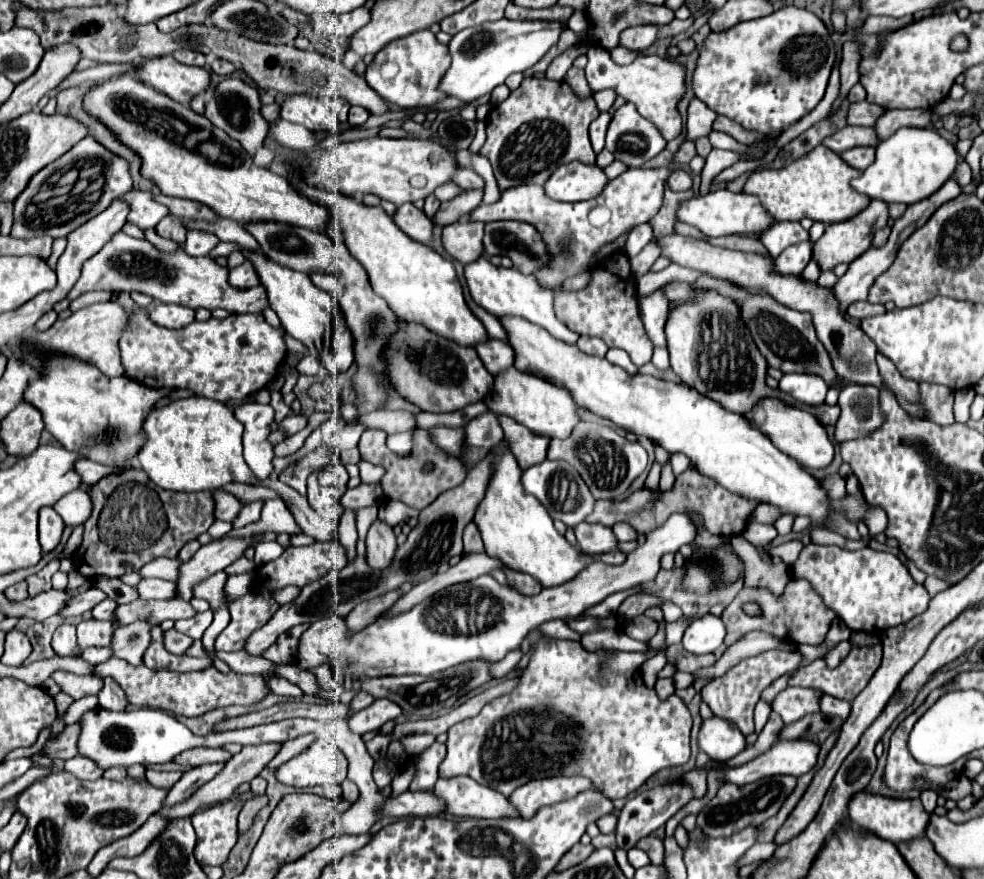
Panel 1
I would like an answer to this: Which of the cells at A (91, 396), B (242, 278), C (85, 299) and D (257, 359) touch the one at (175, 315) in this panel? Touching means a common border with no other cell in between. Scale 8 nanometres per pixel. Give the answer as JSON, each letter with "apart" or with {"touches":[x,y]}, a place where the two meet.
{"A":"apart","B":"apart","C":"apart","D":{"touches":[166,326]}}

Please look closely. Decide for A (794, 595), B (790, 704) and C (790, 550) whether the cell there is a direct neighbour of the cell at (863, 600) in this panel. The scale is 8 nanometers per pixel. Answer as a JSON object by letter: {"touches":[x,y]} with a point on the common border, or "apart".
{"A":{"touches":[816,593]},"B":"apart","C":{"touches":[798,556]}}

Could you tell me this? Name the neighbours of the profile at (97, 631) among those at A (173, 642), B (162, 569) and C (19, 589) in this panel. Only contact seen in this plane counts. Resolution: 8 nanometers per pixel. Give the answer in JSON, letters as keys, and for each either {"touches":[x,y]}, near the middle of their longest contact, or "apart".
{"A":"apart","B":"apart","C":"apart"}

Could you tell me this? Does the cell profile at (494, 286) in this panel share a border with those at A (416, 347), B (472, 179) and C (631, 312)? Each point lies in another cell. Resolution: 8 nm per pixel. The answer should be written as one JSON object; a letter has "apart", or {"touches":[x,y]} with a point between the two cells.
{"A":"apart","B":"apart","C":{"touches":[560,319]}}

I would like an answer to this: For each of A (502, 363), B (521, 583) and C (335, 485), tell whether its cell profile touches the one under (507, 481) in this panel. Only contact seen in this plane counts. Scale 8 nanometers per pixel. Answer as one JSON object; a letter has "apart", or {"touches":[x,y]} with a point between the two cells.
{"A":"apart","B":{"touches":[525,573]},"C":"apart"}

